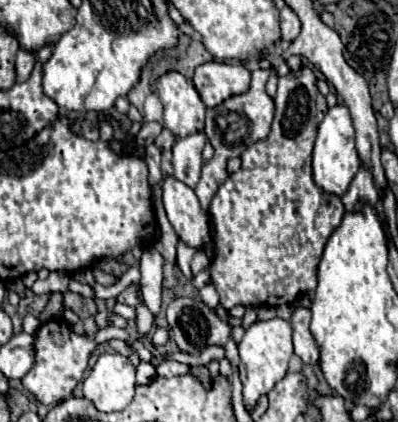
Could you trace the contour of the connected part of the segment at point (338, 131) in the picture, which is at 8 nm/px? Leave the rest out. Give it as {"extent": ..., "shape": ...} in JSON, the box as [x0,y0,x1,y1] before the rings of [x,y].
{"extent":[313,105,361,197],"shape":[[[335,105],[333,109],[327,111],[323,123],[319,125],[319,133],[313,147],[313,181],[327,195],[343,197],[359,167],[361,163],[355,149],[355,131],[353,131],[349,111],[345,105]]]}

